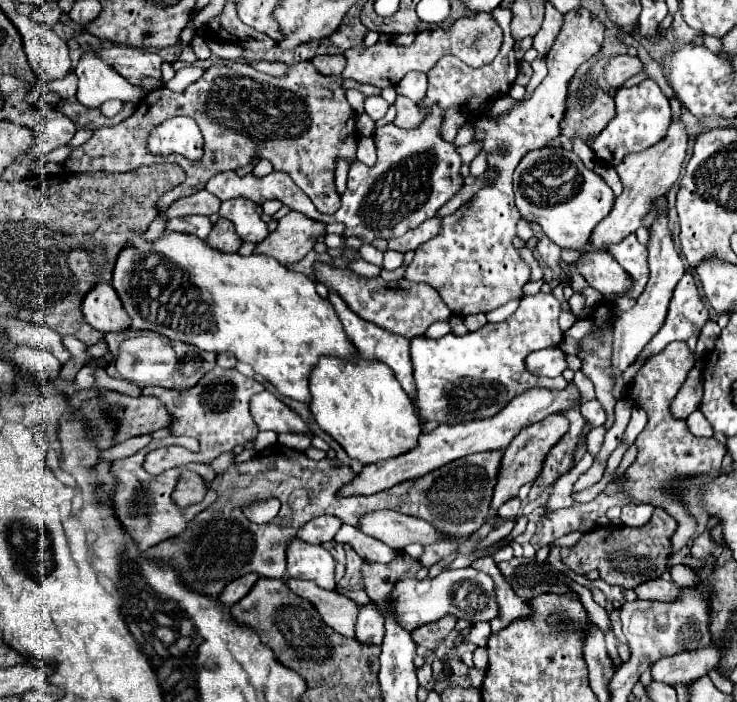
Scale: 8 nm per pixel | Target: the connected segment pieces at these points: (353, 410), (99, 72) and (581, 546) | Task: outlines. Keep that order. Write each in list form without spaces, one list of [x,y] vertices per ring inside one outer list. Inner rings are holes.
[[[357,351],[353,359],[321,355],[309,375],[309,409],[323,431],[327,431],[349,457],[375,463],[401,455],[417,443],[421,423],[409,395],[403,391],[393,371],[377,359],[363,359]]]
[[[89,49],[81,55],[75,73],[79,77],[77,99],[89,109],[97,109],[107,99],[121,99],[125,103],[139,103],[145,97],[141,87],[131,87],[105,59],[97,53],[101,49]]]
[[[661,507],[653,511],[653,517],[649,523],[643,527],[595,527],[589,531],[575,547],[563,547],[561,549],[561,561],[573,569],[575,573],[589,573],[593,569],[599,571],[601,579],[607,581],[609,585],[619,585],[619,587],[629,587],[633,589],[635,585],[661,577],[667,567],[669,567],[669,537],[675,531],[677,523],[675,519],[665,513]]]

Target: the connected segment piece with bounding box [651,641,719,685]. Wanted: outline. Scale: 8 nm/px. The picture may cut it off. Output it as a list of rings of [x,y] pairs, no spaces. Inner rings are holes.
[[[711,641],[709,647],[697,651],[683,651],[673,657],[663,657],[651,665],[653,681],[675,685],[675,683],[689,683],[699,675],[705,675],[709,669],[715,667],[719,661],[719,647]]]

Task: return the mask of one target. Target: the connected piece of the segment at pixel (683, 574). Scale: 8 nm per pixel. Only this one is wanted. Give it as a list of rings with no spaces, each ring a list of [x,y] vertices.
[[[669,567],[669,573],[671,573],[671,579],[679,585],[679,587],[689,587],[695,583],[695,575],[689,567]]]

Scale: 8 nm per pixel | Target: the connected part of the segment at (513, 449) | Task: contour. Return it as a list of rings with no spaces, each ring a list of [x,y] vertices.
[[[553,413],[549,417],[545,417],[543,421],[537,421],[533,425],[529,425],[527,429],[523,429],[505,449],[503,455],[503,463],[501,463],[501,471],[499,471],[499,479],[495,485],[495,495],[491,501],[491,507],[497,511],[503,503],[507,503],[509,499],[517,497],[517,491],[525,485],[525,483],[533,483],[537,473],[541,471],[541,463],[547,455],[547,451],[561,439],[561,435],[565,435],[569,429],[569,421],[565,415],[561,413]]]

